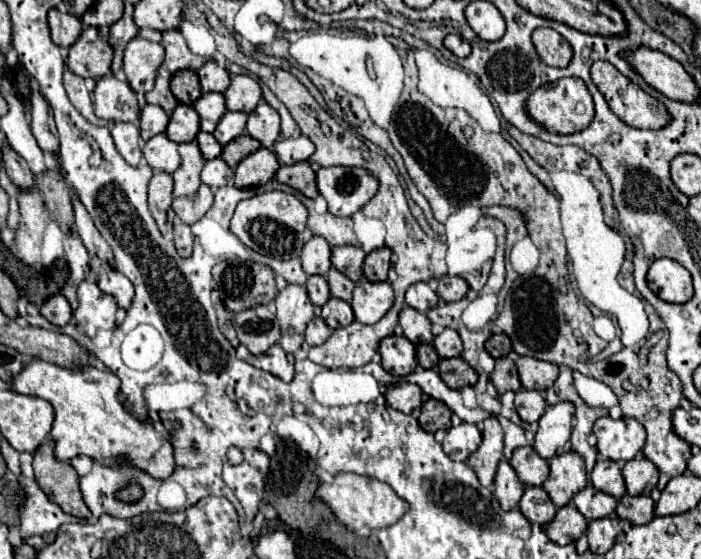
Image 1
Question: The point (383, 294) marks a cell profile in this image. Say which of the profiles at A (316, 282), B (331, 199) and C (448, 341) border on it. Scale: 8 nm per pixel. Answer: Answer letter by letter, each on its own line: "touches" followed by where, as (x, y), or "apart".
A: apart
B: apart
C: apart

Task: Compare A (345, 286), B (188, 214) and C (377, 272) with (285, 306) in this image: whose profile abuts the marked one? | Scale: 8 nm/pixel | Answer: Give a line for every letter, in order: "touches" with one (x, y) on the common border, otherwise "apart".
A: apart
B: apart
C: apart

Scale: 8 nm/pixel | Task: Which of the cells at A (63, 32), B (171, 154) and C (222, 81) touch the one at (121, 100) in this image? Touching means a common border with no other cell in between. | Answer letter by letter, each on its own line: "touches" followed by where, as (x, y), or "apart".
A: apart
B: apart
C: apart

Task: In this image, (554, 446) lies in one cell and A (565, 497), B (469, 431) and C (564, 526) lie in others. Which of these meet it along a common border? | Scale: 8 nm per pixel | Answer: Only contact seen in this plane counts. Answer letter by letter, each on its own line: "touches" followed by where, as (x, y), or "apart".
A: touches (556, 455)
B: apart
C: apart

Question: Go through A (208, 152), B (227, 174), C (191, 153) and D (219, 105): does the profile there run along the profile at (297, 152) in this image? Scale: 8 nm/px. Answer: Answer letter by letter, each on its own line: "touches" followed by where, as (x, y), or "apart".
A: apart
B: apart
C: apart
D: apart

